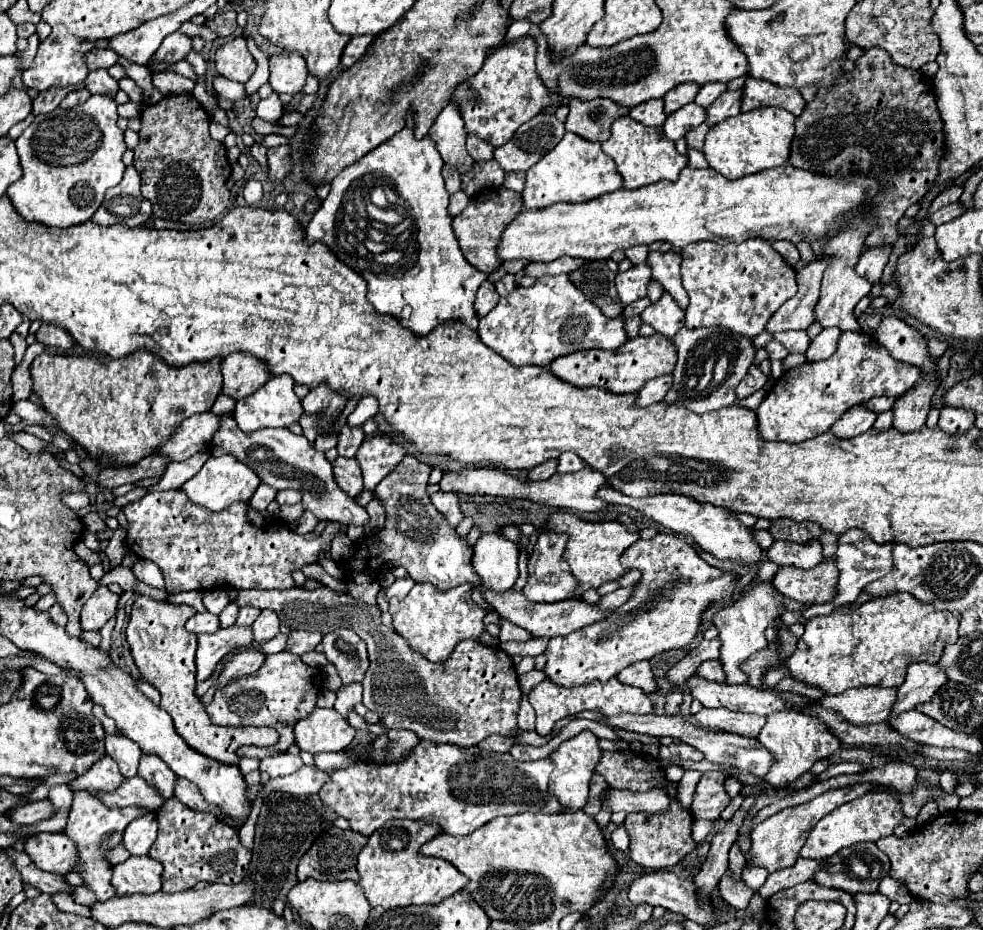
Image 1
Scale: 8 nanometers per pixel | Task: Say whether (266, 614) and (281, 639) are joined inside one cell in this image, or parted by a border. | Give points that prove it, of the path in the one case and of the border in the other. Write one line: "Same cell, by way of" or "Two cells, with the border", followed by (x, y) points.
Two cells, with the border (255, 645), (263, 644), (264, 642), (271, 640), (280, 633)

